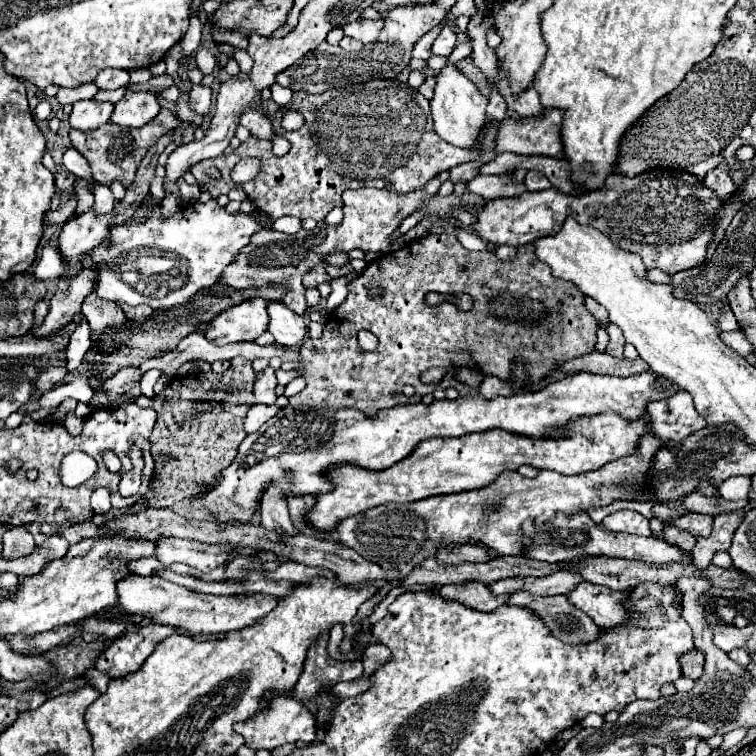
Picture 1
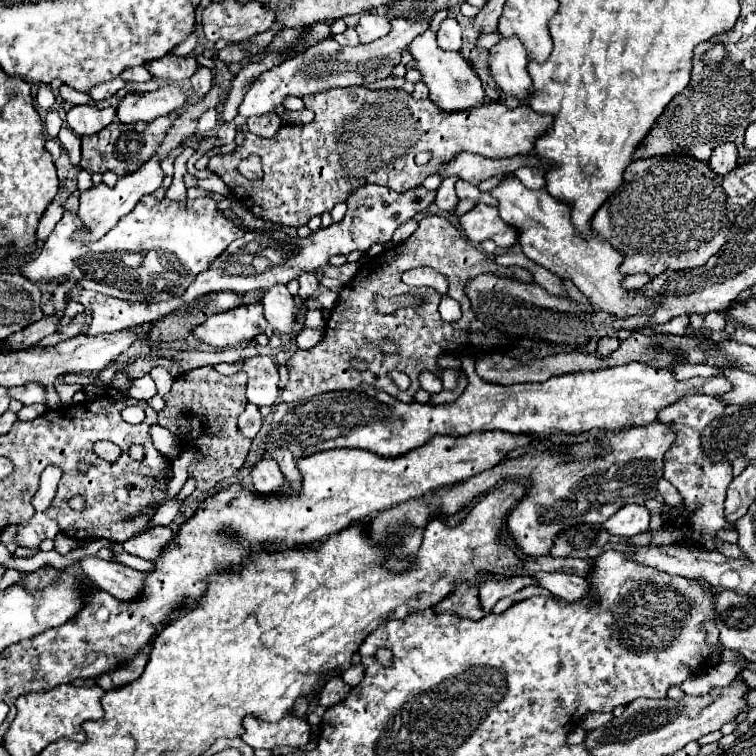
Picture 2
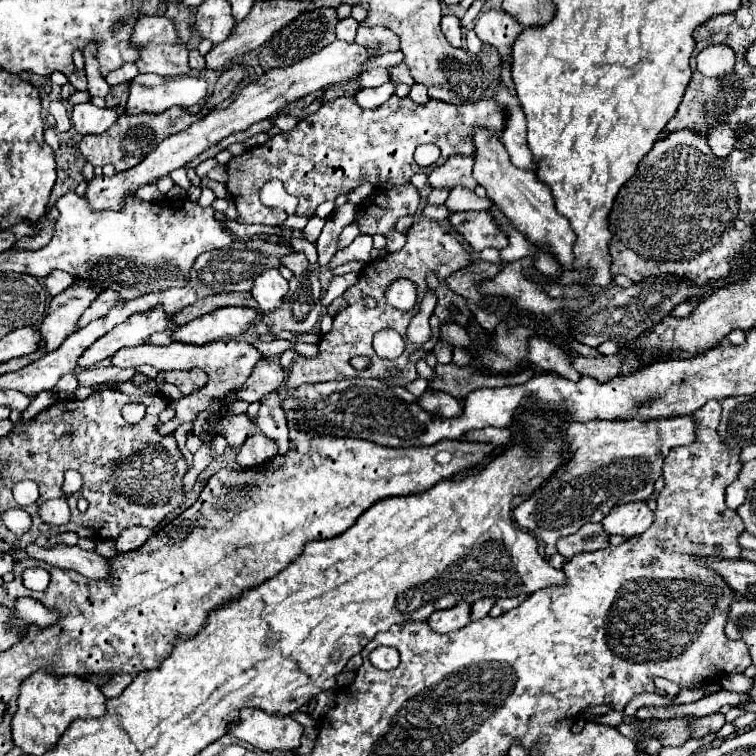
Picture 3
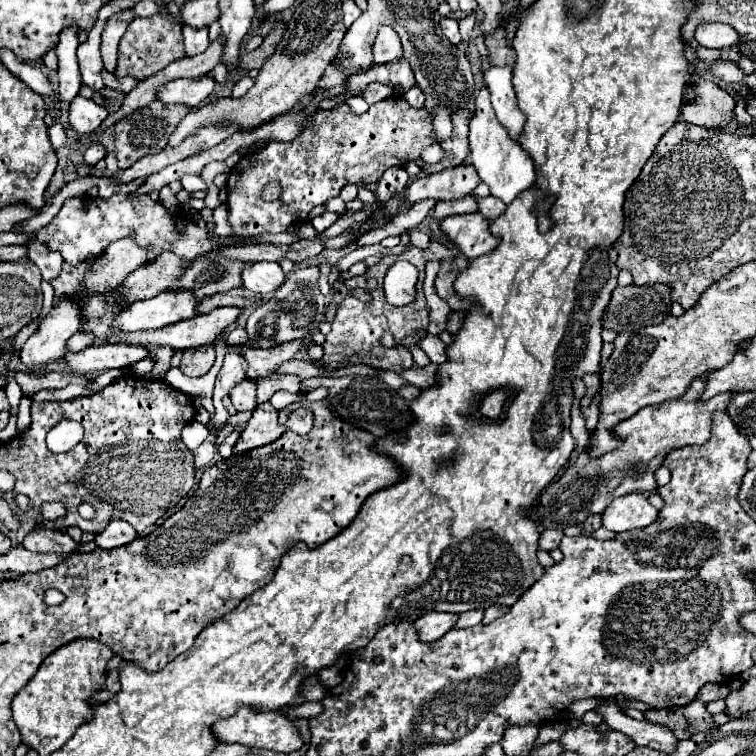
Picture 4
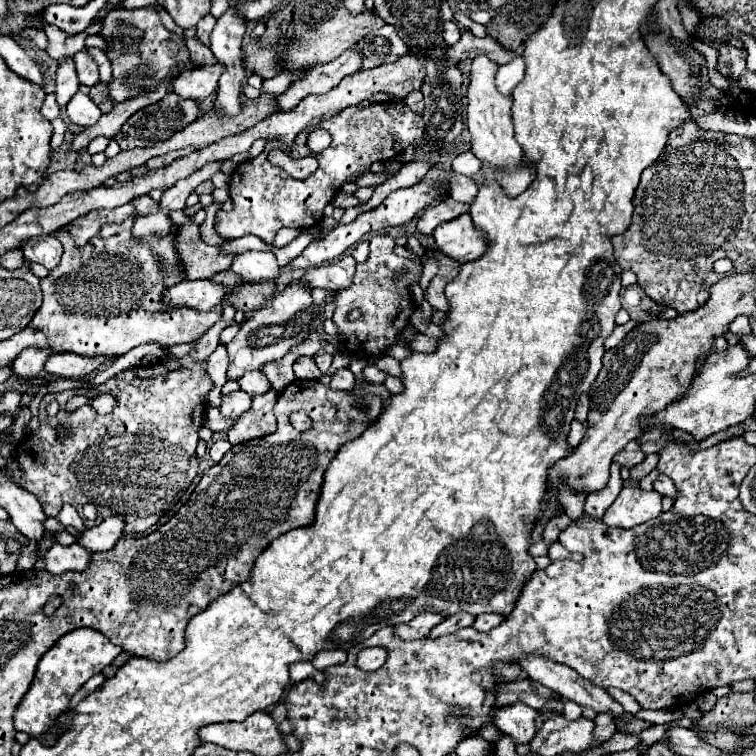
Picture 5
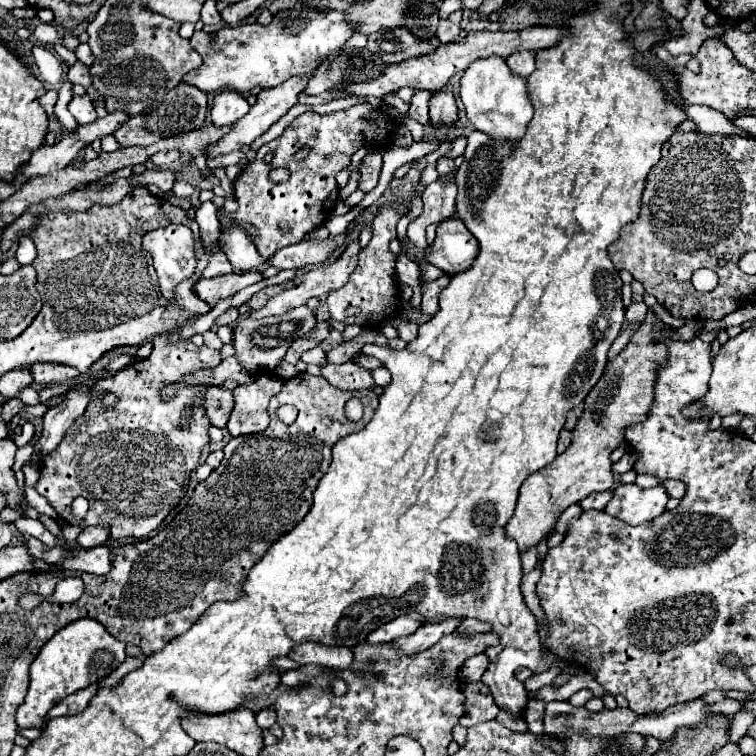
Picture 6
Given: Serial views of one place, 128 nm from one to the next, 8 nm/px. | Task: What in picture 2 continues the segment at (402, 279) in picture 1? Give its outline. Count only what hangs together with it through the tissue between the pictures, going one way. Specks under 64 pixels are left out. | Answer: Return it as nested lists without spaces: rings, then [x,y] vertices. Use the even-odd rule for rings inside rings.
[[[426,216],[420,220],[420,228],[402,244],[392,246],[384,250],[382,254],[366,260],[354,280],[342,288],[338,306],[334,306],[334,312],[330,312],[330,318],[324,328],[322,340],[310,348],[308,352],[296,350],[288,360],[288,374],[290,380],[282,390],[284,402],[300,402],[310,400],[316,394],[324,392],[364,392],[368,388],[382,390],[396,400],[402,402],[414,402],[414,394],[420,390],[418,376],[428,370],[436,376],[442,374],[438,368],[438,356],[442,354],[464,354],[466,348],[478,348],[484,352],[494,352],[502,348],[512,348],[520,336],[512,336],[506,332],[500,332],[498,328],[490,328],[484,322],[476,318],[472,312],[470,300],[464,292],[464,286],[468,280],[476,278],[478,274],[496,274],[504,278],[516,278],[520,282],[534,282],[532,272],[512,266],[504,268],[494,262],[492,256],[482,254],[470,240],[460,236],[458,228],[446,220],[444,216]],[[428,266],[436,272],[444,274],[448,278],[448,296],[456,298],[462,308],[462,318],[456,322],[444,322],[438,314],[440,294],[432,288],[410,288],[402,282],[402,274],[410,268]],[[380,294],[384,298],[400,296],[400,294],[418,294],[424,298],[424,304],[418,308],[400,308],[394,314],[380,314],[374,302],[374,296]],[[382,340],[390,340],[400,346],[396,354],[382,352]],[[352,360],[364,360],[368,364],[368,370],[356,370],[352,368]],[[392,370],[400,370],[408,374],[412,380],[412,386],[408,392],[400,392],[394,380],[390,378]]]

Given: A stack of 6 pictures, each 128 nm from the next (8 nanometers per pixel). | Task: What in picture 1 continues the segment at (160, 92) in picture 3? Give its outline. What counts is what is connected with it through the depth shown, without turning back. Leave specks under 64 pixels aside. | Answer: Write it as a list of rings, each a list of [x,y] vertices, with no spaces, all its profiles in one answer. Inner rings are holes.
[[[126,92],[122,96],[120,102],[114,104],[114,112],[112,112],[112,122],[118,126],[144,126],[148,124],[156,114],[160,112],[160,104],[158,98],[150,92]]]

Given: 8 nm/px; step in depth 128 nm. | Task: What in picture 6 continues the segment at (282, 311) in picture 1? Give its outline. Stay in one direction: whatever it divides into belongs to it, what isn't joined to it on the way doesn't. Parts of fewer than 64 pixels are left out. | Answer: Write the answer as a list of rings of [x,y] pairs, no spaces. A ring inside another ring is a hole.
[[[230,228],[220,234],[220,242],[224,244],[224,252],[234,268],[234,272],[254,272],[262,264],[268,262],[268,258],[260,256],[252,240],[248,240],[246,232],[242,228]]]

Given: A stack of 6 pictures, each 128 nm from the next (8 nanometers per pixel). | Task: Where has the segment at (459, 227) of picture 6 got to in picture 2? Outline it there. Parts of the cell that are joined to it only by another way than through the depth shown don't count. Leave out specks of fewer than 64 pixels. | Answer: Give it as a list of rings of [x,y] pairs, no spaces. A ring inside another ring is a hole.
[[[478,204],[472,212],[460,216],[460,226],[464,228],[468,240],[472,240],[476,244],[490,238],[496,242],[496,246],[508,248],[518,242],[518,230],[512,228],[510,224],[506,224],[500,218],[498,208],[494,208],[494,206]]]

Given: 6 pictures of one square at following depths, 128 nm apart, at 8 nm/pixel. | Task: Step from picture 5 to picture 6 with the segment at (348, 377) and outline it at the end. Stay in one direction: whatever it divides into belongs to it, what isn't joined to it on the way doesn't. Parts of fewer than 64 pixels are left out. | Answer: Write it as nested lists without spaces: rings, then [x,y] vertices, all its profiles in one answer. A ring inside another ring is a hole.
[[[354,362],[348,364],[326,364],[322,368],[322,376],[340,390],[362,390],[362,388],[374,388],[374,380],[370,370],[360,368]]]

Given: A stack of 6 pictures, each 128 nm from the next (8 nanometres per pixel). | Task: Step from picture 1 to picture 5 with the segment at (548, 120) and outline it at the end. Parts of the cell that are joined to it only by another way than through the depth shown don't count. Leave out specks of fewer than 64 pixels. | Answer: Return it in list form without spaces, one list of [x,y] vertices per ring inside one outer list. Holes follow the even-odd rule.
[[[382,102],[370,104],[364,110],[356,106],[340,110],[336,116],[322,120],[318,128],[324,128],[332,136],[332,144],[322,152],[312,152],[306,146],[310,130],[302,130],[292,146],[282,146],[272,140],[266,144],[264,152],[256,158],[250,158],[238,164],[232,172],[232,180],[228,186],[234,208],[230,212],[220,210],[216,214],[216,232],[224,238],[240,238],[246,234],[254,234],[268,244],[272,244],[276,232],[280,228],[312,228],[322,220],[322,210],[332,202],[334,194],[342,188],[344,182],[354,182],[372,162],[388,162],[400,156],[408,146],[422,148],[424,152],[432,152],[424,136],[424,120],[420,114],[408,110],[408,106],[400,102]],[[274,148],[282,148],[290,158],[314,156],[318,158],[318,170],[310,174],[306,180],[290,178],[282,168],[272,166],[268,162],[268,152]]]

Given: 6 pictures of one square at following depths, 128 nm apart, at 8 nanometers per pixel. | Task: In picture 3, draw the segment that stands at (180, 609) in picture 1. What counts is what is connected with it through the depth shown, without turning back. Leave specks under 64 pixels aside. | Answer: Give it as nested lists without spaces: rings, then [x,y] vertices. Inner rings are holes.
[[[30,546],[26,548],[26,554],[36,560],[44,560],[58,568],[70,568],[80,574],[84,574],[90,580],[108,580],[108,560],[98,556],[96,552],[82,550],[78,546],[54,546],[54,548],[38,548]]]

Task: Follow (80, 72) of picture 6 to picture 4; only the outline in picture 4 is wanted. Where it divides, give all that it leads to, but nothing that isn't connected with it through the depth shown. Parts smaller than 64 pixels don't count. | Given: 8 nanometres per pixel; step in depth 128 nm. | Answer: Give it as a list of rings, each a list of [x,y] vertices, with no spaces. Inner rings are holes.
[[[104,18],[96,22],[96,26],[90,30],[88,38],[84,44],[78,46],[78,62],[80,62],[80,72],[82,72],[82,82],[84,86],[92,88],[94,92],[104,88],[102,80],[102,56],[100,56],[100,36],[104,28]]]

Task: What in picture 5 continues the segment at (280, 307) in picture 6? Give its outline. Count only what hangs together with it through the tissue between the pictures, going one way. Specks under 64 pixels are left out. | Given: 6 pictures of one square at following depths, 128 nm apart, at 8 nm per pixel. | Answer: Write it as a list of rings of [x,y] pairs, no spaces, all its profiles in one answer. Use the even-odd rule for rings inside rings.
[[[342,256],[342,260],[336,260],[326,266],[312,268],[304,274],[304,282],[310,288],[324,288],[338,292],[342,288],[348,288],[352,284],[352,276],[356,270],[356,262],[352,256]]]

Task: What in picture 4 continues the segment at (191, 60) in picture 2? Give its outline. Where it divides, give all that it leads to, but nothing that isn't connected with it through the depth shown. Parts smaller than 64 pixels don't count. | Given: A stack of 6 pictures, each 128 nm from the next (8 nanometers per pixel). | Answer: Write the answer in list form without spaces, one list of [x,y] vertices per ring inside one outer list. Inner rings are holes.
[[[156,14],[150,18],[134,18],[130,22],[126,34],[120,40],[118,48],[118,70],[116,76],[136,76],[138,80],[146,80],[148,76],[160,72],[170,62],[184,58],[184,42],[182,42],[182,24],[172,14],[164,16],[164,20]]]

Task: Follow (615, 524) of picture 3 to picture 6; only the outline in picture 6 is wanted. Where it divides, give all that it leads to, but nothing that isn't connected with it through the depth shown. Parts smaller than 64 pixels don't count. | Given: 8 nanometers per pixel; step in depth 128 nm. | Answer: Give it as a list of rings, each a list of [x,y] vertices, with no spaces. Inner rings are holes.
[[[620,484],[604,512],[630,526],[638,526],[660,516],[666,510],[666,502],[668,494],[662,484],[648,490],[642,490],[636,484]]]

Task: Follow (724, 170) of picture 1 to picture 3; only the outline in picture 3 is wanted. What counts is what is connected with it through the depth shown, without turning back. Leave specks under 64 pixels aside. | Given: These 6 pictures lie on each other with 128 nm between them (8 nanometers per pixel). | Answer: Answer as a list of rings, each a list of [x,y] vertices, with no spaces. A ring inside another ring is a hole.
[[[716,124],[714,130],[708,134],[708,144],[720,158],[726,158],[736,148],[736,142],[738,138],[728,124]]]

